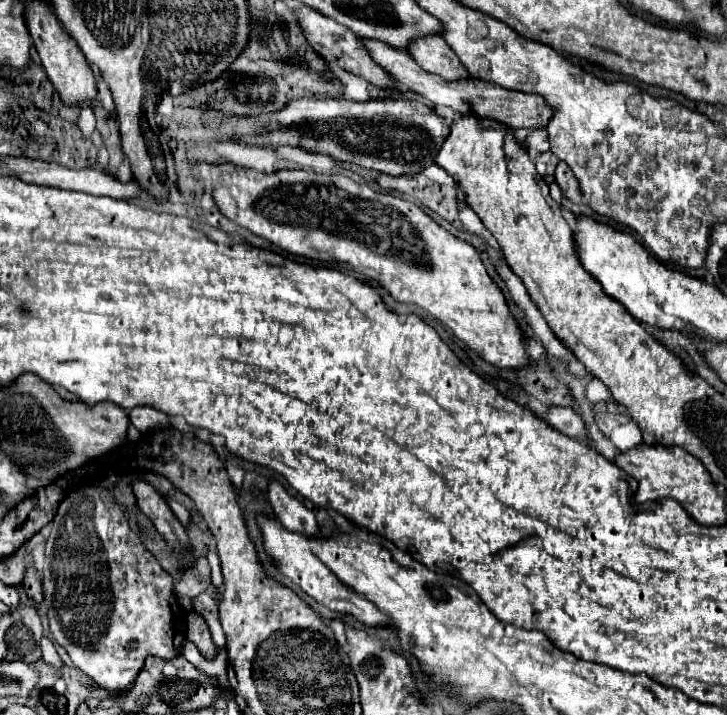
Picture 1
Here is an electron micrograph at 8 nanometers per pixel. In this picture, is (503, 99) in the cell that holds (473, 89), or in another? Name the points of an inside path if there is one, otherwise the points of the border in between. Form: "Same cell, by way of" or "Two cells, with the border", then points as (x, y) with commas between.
Same cell, by way of (489, 94)

